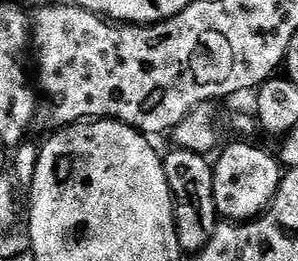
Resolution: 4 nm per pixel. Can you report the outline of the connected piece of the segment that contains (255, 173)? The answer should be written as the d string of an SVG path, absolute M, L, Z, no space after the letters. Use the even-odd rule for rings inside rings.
M236 141L224 152L215 156L212 176L214 177L214 205L221 220L246 223L257 219L268 210L280 188L282 164L275 154L255 147L252 141Z

